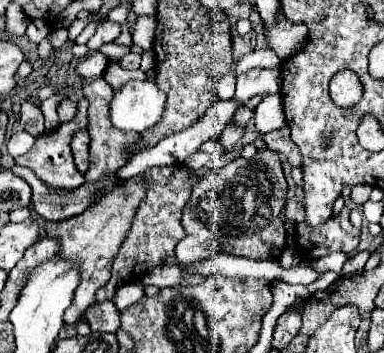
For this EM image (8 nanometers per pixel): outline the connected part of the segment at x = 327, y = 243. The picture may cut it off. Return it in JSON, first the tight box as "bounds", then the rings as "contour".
{"bounds":[285,198,359,258],"contour":[[[295,198],[287,200],[285,216],[295,222],[297,228],[297,254],[303,258],[303,254],[331,254],[335,250],[344,249],[350,253],[359,244],[359,230],[349,222],[349,208],[345,206],[339,216],[333,216],[321,228],[309,228],[305,224],[305,216],[301,210],[301,204]]]}

